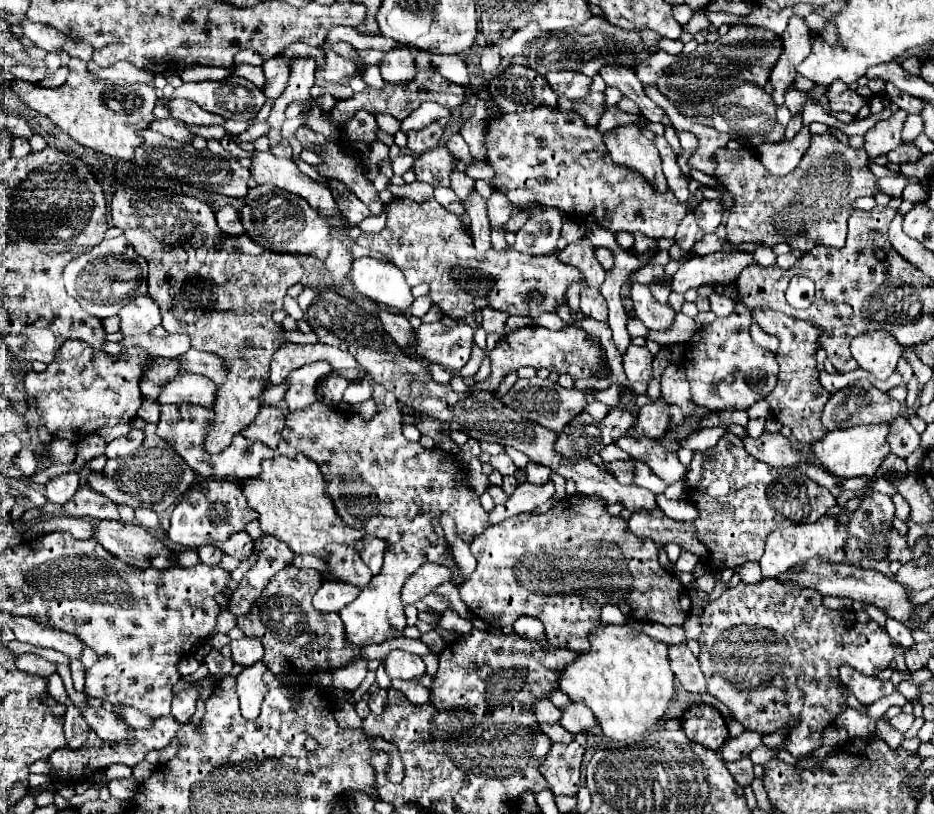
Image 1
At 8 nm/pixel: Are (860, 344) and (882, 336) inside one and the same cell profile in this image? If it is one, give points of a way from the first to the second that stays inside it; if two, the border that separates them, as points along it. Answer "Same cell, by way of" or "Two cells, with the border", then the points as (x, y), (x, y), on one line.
Same cell, by way of (861, 345)

